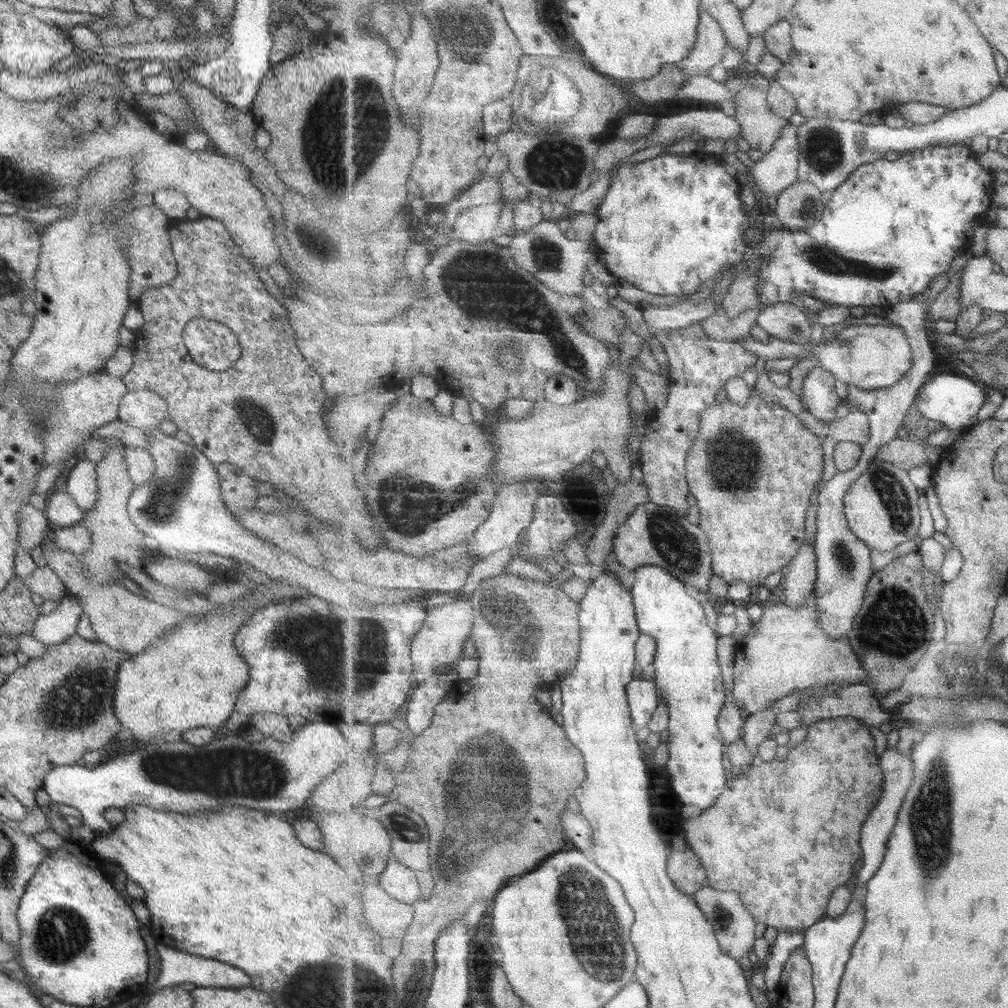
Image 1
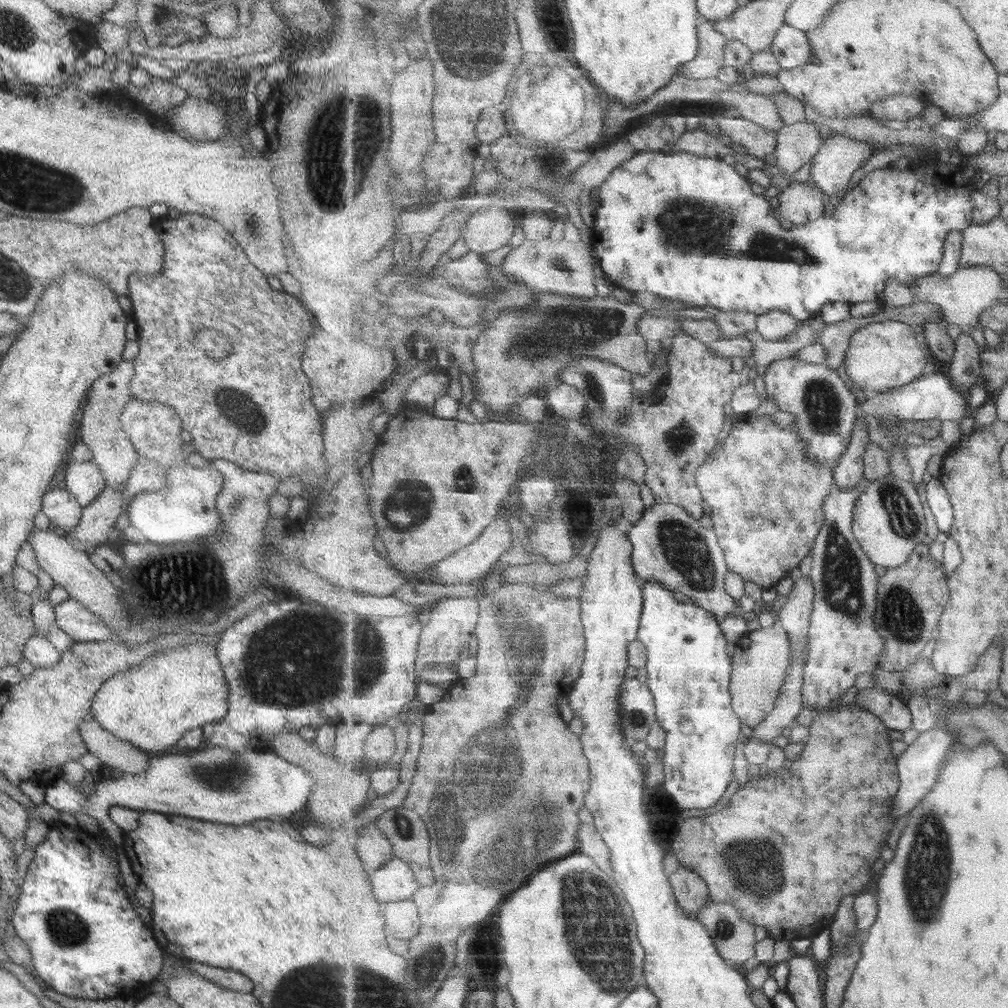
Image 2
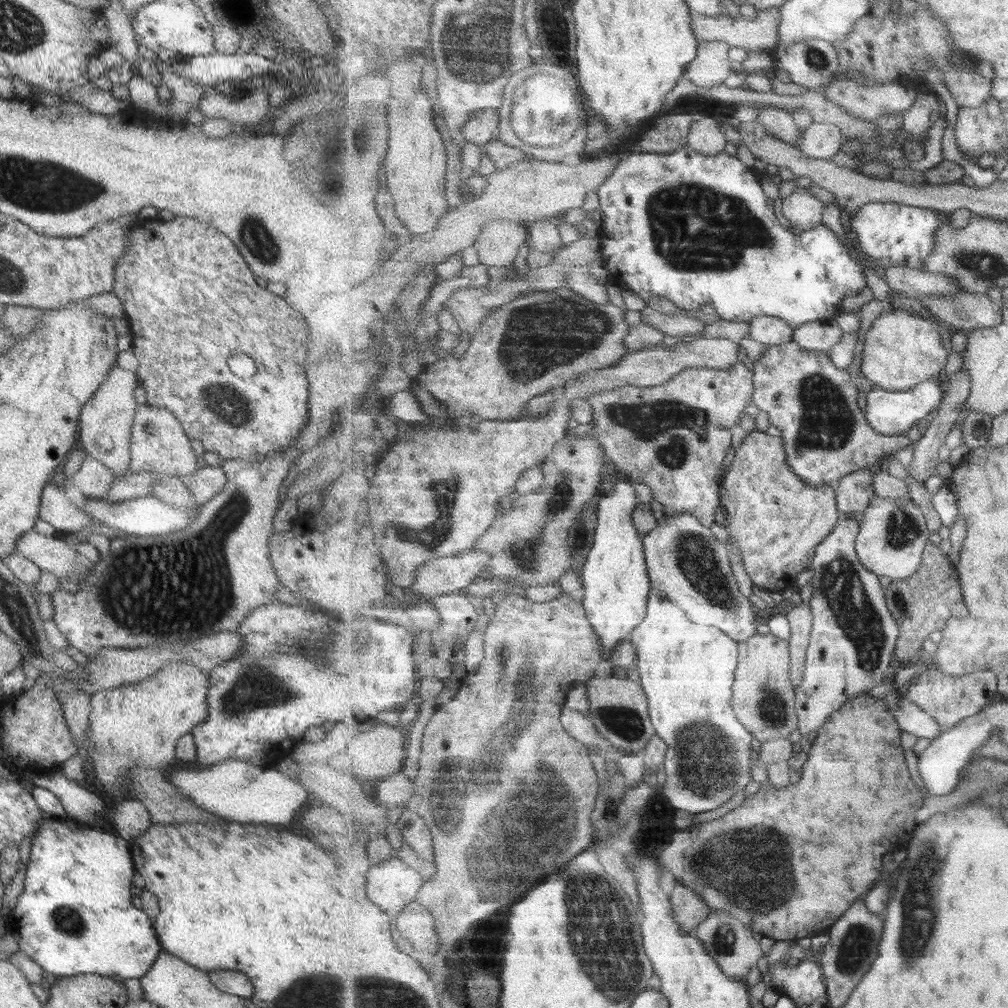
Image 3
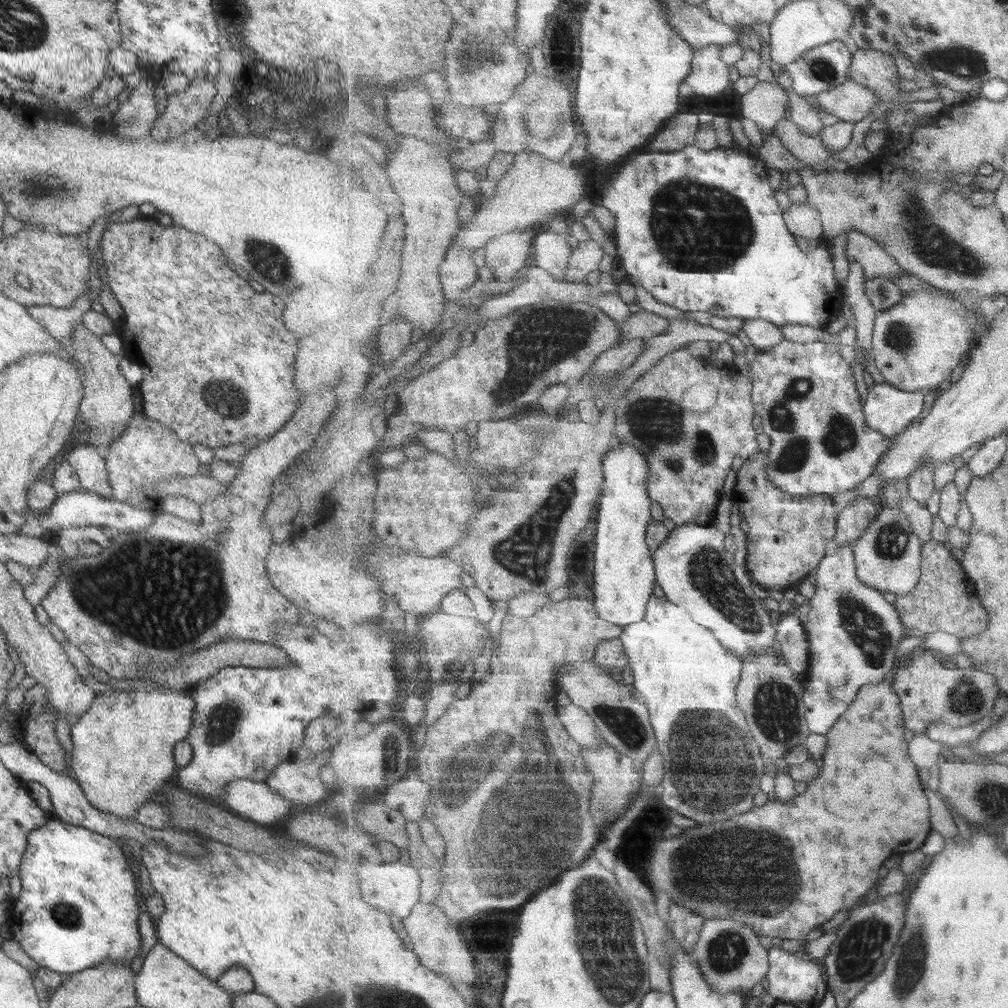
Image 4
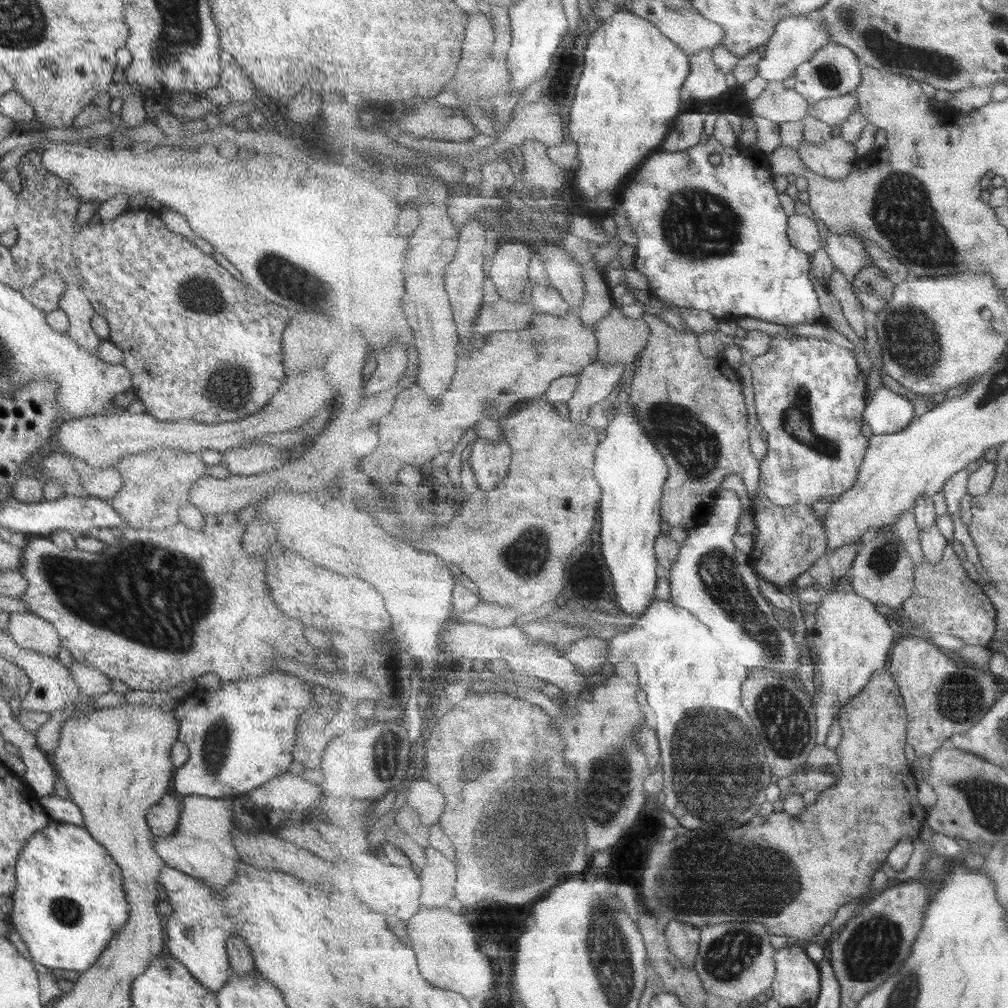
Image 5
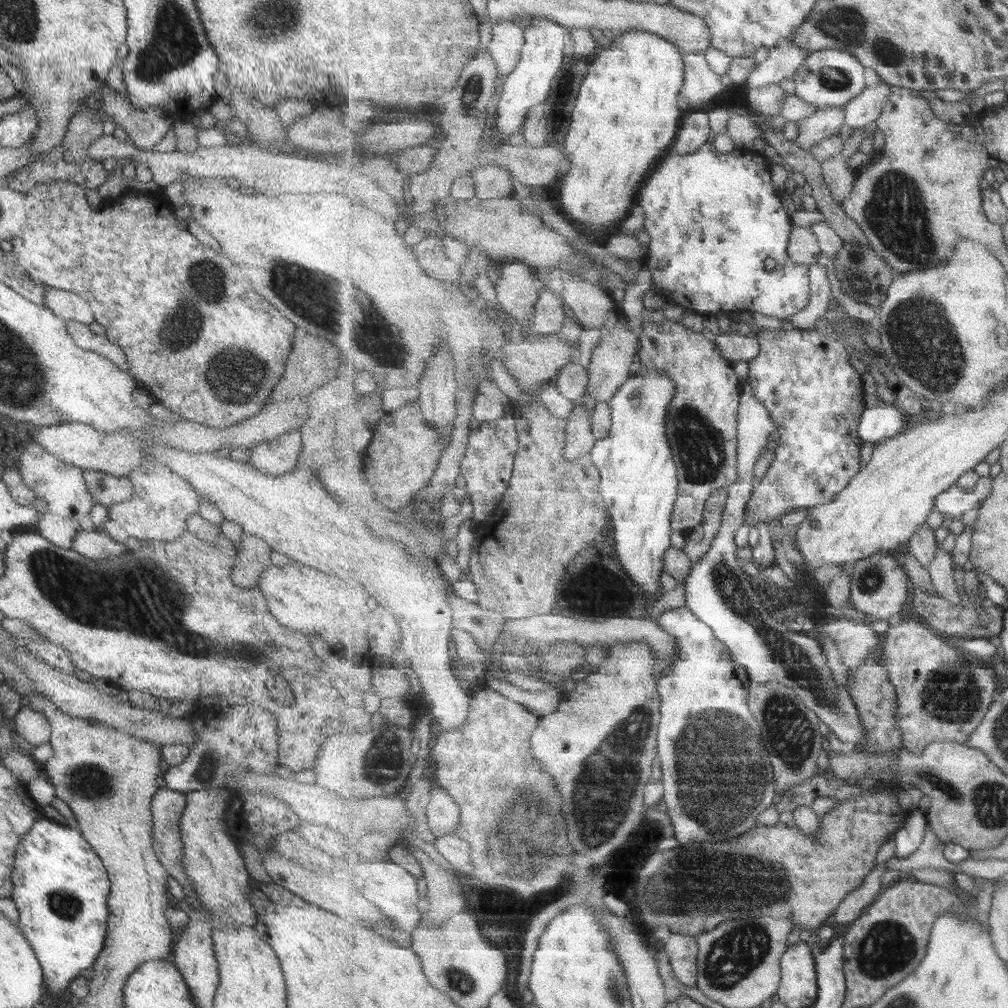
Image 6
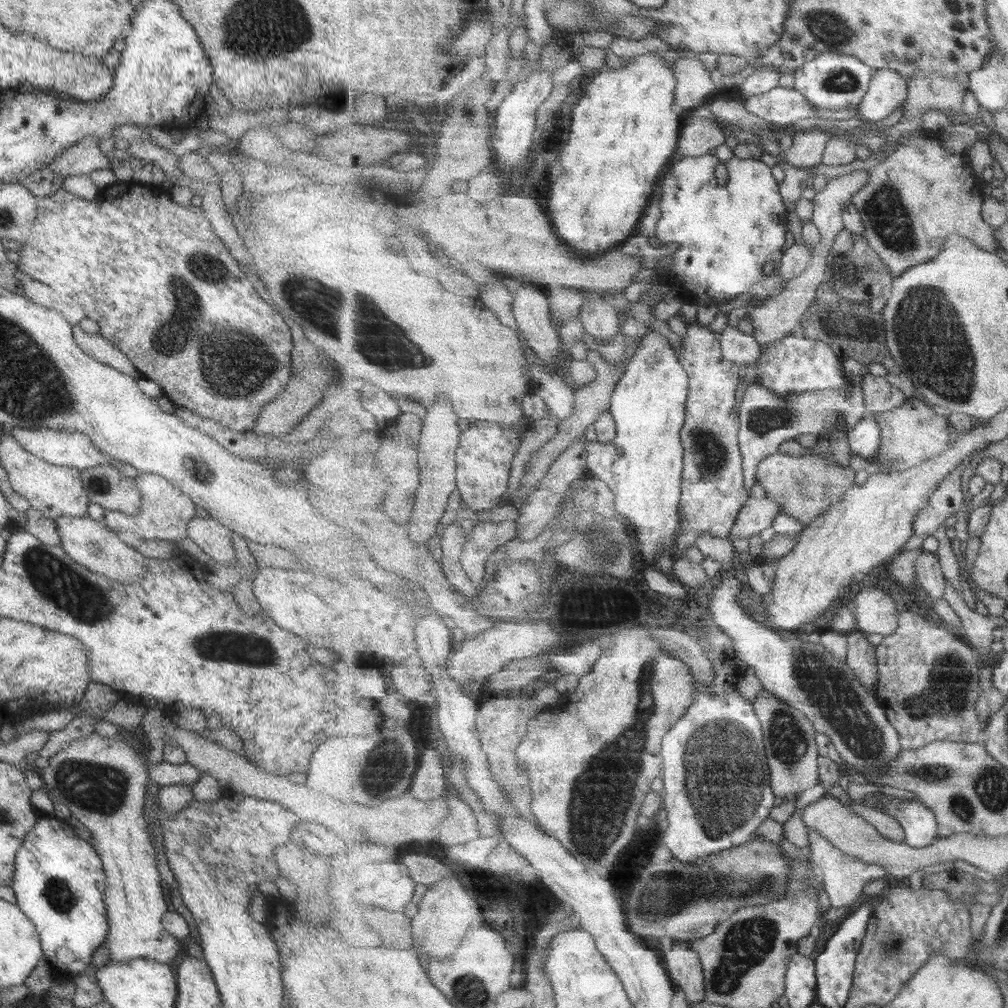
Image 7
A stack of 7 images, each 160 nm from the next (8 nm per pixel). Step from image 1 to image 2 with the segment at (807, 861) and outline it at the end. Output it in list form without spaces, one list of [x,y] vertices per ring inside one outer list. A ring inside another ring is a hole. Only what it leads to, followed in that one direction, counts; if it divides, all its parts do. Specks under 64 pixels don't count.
[[[857,703],[845,706],[838,705],[829,711],[819,712],[814,716],[809,726],[808,738],[805,741],[806,747],[803,754],[801,754],[801,758],[793,764],[789,784],[787,784],[787,776],[777,778],[775,773],[769,773],[759,779],[749,778],[749,781],[738,788],[729,803],[720,811],[705,817],[699,817],[695,823],[693,817],[682,822],[682,826],[674,837],[675,840],[673,840],[670,848],[670,852],[676,856],[675,860],[685,866],[690,866],[691,870],[706,879],[710,889],[710,898],[713,901],[731,903],[739,910],[743,919],[747,919],[757,926],[763,926],[768,931],[769,936],[776,940],[793,941],[801,938],[813,938],[824,928],[830,926],[836,919],[841,900],[847,894],[857,894],[857,892],[865,890],[867,884],[871,882],[871,868],[879,860],[881,850],[883,850],[881,846],[889,838],[891,828],[895,826],[895,818],[891,818],[891,812],[893,812],[893,804],[895,804],[893,800],[899,792],[901,782],[899,782],[897,758],[891,750],[891,736],[889,736],[889,730],[883,726],[881,718],[877,718],[875,714],[871,714],[870,710],[858,706]]]

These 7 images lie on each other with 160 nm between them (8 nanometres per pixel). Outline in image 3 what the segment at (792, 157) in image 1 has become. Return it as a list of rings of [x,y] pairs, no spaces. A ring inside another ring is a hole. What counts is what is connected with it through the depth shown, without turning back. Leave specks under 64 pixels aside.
[[[814,122],[803,129],[797,148],[808,157],[830,161],[845,143],[841,129],[834,124]]]

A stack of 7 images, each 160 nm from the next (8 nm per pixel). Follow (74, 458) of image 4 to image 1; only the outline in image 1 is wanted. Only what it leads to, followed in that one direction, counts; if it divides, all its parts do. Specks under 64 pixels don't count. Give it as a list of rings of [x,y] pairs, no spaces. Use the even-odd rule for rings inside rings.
[[[83,459],[77,462],[65,480],[66,493],[82,511],[91,511],[98,499],[95,463]]]

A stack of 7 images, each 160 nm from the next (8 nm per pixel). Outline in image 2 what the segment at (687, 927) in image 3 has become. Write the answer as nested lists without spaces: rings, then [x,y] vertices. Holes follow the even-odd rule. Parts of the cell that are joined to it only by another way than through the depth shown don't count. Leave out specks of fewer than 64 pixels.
[[[679,863],[677,870],[669,877],[678,903],[688,914],[698,918],[700,909],[711,900],[706,879],[682,863]]]

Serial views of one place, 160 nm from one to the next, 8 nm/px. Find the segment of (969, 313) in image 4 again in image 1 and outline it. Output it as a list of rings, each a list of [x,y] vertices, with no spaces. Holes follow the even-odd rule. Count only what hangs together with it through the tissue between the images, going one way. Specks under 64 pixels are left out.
[[[877,321],[875,324],[851,325],[845,328],[833,342],[799,344],[773,336],[765,344],[749,336],[740,343],[759,358],[791,358],[813,355],[840,382],[854,384],[865,390],[886,389],[893,386],[913,368],[914,354],[905,331],[895,324]]]

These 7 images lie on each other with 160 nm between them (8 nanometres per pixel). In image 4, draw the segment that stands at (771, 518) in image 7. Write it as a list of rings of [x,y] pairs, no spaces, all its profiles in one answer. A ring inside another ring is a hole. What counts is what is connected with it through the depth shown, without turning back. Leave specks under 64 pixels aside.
[[[785,338],[777,346],[756,353],[749,375],[754,384],[755,410],[762,419],[763,433],[770,437],[767,474],[787,494],[797,497],[832,495],[857,489],[876,472],[882,456],[894,445],[893,436],[885,436],[867,424],[851,364],[833,343],[801,343]]]

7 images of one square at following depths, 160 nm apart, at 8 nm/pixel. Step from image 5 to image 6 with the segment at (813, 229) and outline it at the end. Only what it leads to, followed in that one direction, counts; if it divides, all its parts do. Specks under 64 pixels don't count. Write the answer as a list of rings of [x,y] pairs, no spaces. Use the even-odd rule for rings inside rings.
[[[793,225],[788,245],[788,253],[795,262],[815,265],[819,262],[822,246],[817,235],[804,226]]]

